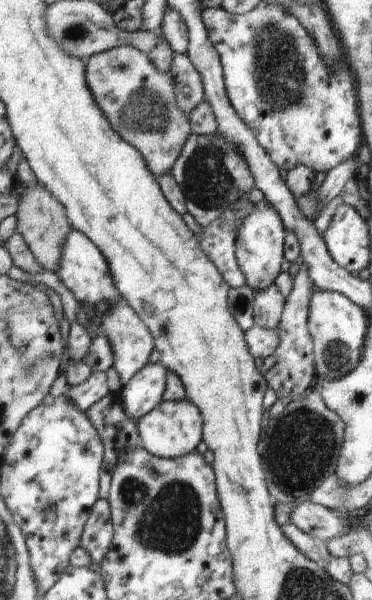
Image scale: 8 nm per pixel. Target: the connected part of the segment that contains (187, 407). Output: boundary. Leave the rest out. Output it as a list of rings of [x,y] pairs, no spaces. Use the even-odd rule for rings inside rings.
[[[186,398],[181,401],[161,401],[157,408],[141,417],[137,430],[143,448],[155,457],[175,459],[193,453],[203,439],[203,421],[199,409]]]

